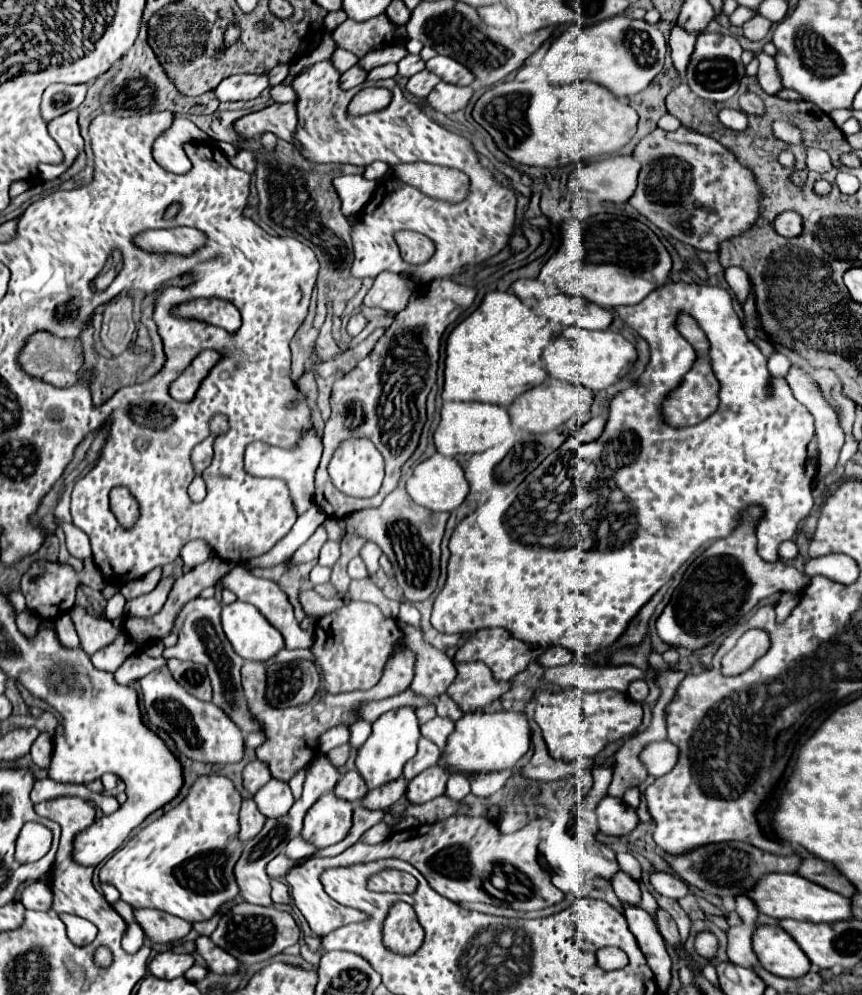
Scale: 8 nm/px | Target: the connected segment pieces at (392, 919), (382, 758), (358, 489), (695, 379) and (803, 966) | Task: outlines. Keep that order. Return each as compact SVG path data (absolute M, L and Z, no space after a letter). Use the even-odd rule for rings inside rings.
M401 901L393 904L393 910L385 920L387 946L391 946L393 952L413 954L423 942L421 936L423 932L412 906Z
M413 706L385 712L379 720L373 722L373 732L367 738L367 742L359 748L355 758L355 768L367 782L369 790L379 788L381 784L389 784L389 780L397 780L401 776L405 762L411 760L417 752L419 738L421 738L421 732L419 732L419 722Z
M349 438L339 444L329 462L331 482L347 494L369 498L375 496L383 480L383 456L369 440Z
M681 312L677 316L677 330L681 332L681 336L685 340L691 340L689 344L695 348L697 352L697 360L693 364L693 368L685 374L683 382L679 384L679 388L675 388L667 400L663 402L663 414L665 414L665 420L669 426L693 426L693 424L699 424L701 420L705 420L707 416L711 416L717 406L719 406L719 388L721 384L717 384L717 378L715 378L715 372L711 370L711 360L709 360L709 350L711 350L711 344L705 336L705 332L699 328L697 320L693 320L691 316L687 316L687 312Z
M759 926L753 934L753 950L759 964L775 976L801 978L811 970L809 958L779 926Z

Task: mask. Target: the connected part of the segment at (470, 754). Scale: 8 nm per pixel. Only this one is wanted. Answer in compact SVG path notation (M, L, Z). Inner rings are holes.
M475 712L465 714L455 722L455 730L441 750L439 764L447 766L449 772L465 778L489 772L503 772L517 764L517 760L529 748L531 726L523 712Z

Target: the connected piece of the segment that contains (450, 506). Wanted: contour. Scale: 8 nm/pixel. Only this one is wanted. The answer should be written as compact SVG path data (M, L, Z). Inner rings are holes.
M433 454L413 470L407 492L417 504L433 512L451 512L465 500L469 484L453 458Z

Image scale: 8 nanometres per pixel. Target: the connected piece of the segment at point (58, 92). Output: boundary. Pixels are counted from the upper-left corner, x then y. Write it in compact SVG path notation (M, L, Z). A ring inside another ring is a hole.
M51 84L43 92L43 102L41 102L41 114L45 120L53 120L73 108L77 108L87 92L87 84Z

